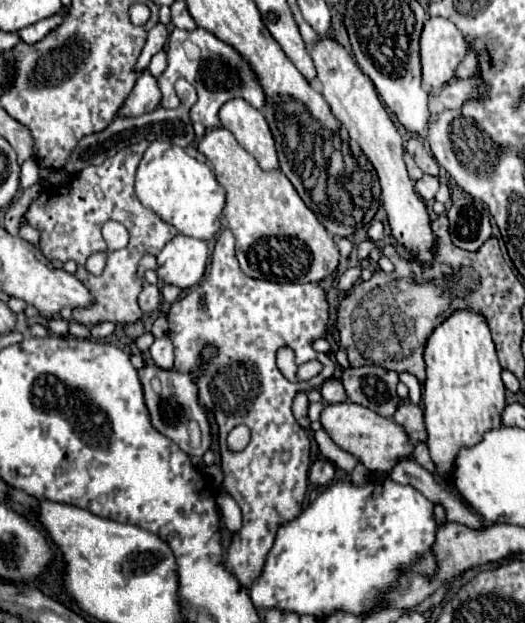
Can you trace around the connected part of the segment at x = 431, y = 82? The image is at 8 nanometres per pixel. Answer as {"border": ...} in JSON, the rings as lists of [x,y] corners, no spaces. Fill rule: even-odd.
{"border":[[[427,17],[419,39],[421,85],[425,91],[439,91],[451,77],[467,47],[459,29],[443,17]]]}

